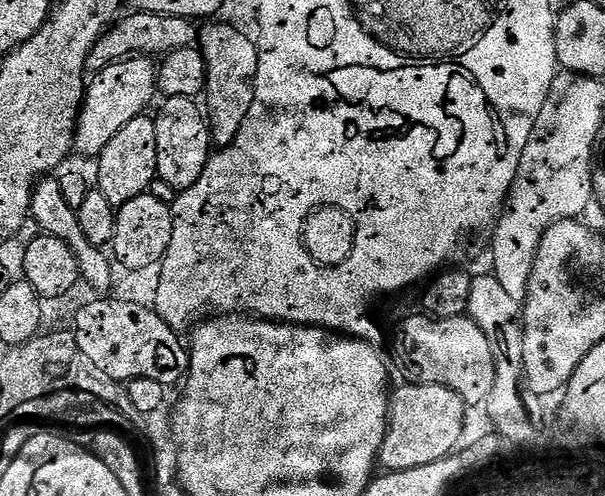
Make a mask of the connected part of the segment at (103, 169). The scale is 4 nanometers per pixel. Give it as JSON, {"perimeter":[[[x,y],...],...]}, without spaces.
{"perimeter":[[[145,113],[134,117],[134,121],[130,121],[123,129],[118,129],[110,145],[102,149],[97,163],[100,164],[96,167],[95,186],[112,207],[119,209],[126,205],[126,201],[134,201],[134,197],[149,194],[151,187],[148,186],[152,182],[155,184],[158,179],[158,129],[155,118]]]}

